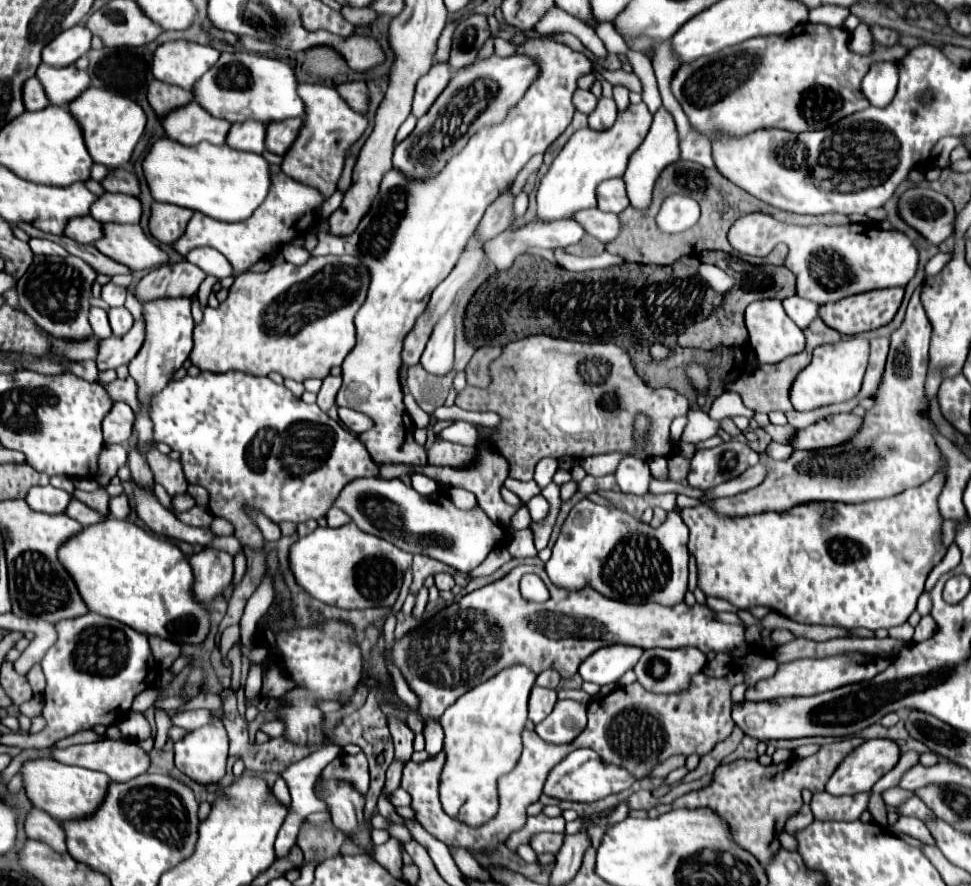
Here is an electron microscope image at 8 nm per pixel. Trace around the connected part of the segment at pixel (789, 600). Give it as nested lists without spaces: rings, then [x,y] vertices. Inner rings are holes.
[[[936,473],[930,481],[880,501],[809,503],[796,505],[786,513],[758,513],[732,519],[714,513],[706,505],[680,509],[680,517],[690,529],[688,551],[696,559],[698,587],[704,595],[726,599],[738,609],[762,605],[806,625],[866,627],[872,631],[902,625],[916,609],[928,573],[946,555],[946,547],[942,545],[942,515],[938,509],[938,495],[944,481],[946,475]]]

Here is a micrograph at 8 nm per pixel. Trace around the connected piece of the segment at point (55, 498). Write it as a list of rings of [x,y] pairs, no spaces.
[[[52,485],[30,487],[26,495],[26,503],[34,511],[42,511],[42,513],[64,513],[64,507],[70,503],[70,499],[72,497],[66,491],[56,489]]]

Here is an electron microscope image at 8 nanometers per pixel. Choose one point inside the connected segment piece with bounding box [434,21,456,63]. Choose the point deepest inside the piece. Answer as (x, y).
(445, 41)

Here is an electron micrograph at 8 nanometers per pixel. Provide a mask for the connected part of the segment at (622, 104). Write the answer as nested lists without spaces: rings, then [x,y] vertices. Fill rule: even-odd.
[[[616,85],[616,87],[614,87],[614,101],[616,101],[618,109],[624,111],[624,109],[630,105],[630,101],[628,101],[628,89],[622,87],[622,85]]]

